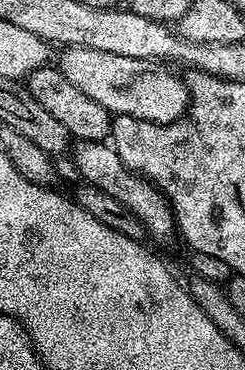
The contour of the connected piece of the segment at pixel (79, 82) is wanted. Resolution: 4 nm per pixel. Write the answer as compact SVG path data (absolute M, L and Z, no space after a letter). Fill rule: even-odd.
M77 45L61 48L59 53L60 73L66 75L66 79L70 79L70 83L74 83L74 87L78 87L78 91L82 91L85 95L90 95L90 99L102 103L102 107L106 107L108 113L153 121L159 125L169 125L188 111L188 86L182 77L175 77L168 70L171 68L167 64L146 59L130 59L130 55L110 55L110 51L94 51L94 47L78 47Z

